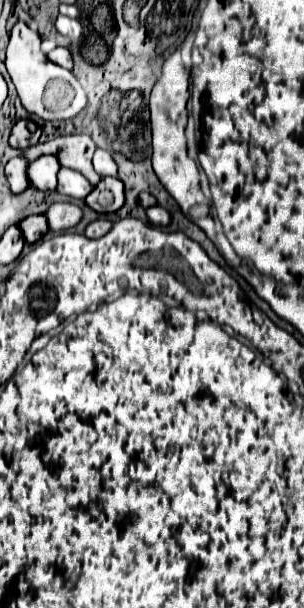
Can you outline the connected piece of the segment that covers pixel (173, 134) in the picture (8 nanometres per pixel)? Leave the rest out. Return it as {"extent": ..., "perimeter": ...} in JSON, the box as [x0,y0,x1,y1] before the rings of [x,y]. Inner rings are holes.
{"extent":[148,50,216,240],"perimeter":[[[176,50],[174,54],[170,54],[162,66],[162,76],[156,80],[154,88],[152,88],[148,109],[150,112],[150,127],[152,133],[152,156],[151,162],[160,184],[166,188],[166,192],[178,202],[180,210],[184,214],[188,214],[188,218],[192,218],[192,222],[196,222],[206,234],[208,238],[214,240],[214,228],[216,228],[216,222],[214,222],[214,216],[212,212],[208,212],[208,216],[202,216],[202,218],[194,218],[190,214],[190,210],[198,204],[208,204],[206,196],[202,194],[202,188],[200,188],[200,170],[198,170],[198,164],[188,156],[188,150],[186,150],[186,120],[188,120],[188,112],[186,112],[186,102],[190,98],[190,92],[188,92],[188,74],[186,74],[186,68],[184,68],[184,62],[182,62],[182,56],[180,56],[180,50]]]}

